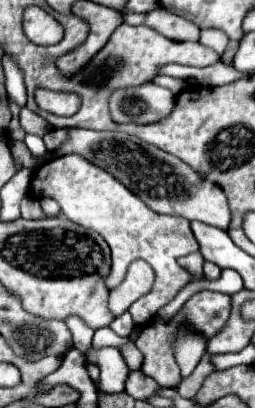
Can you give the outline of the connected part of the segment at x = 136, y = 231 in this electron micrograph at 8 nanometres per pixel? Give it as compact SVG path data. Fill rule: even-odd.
M65 154L61 158L47 160L41 168L35 170L31 178L31 194L35 198L53 198L59 202L63 214L83 226L99 232L111 248L113 266L107 276L107 288L117 288L127 272L127 266L143 258L155 270L155 284L149 294L141 296L135 304L131 304L129 312L135 320L135 326L147 326L151 318L155 318L157 310L175 298L175 294L193 280L191 272L177 264L179 256L187 256L199 248L189 222L179 216L165 216L153 212L145 202L141 202L135 194L131 194L119 180L101 170L99 166L83 160L77 154Z

